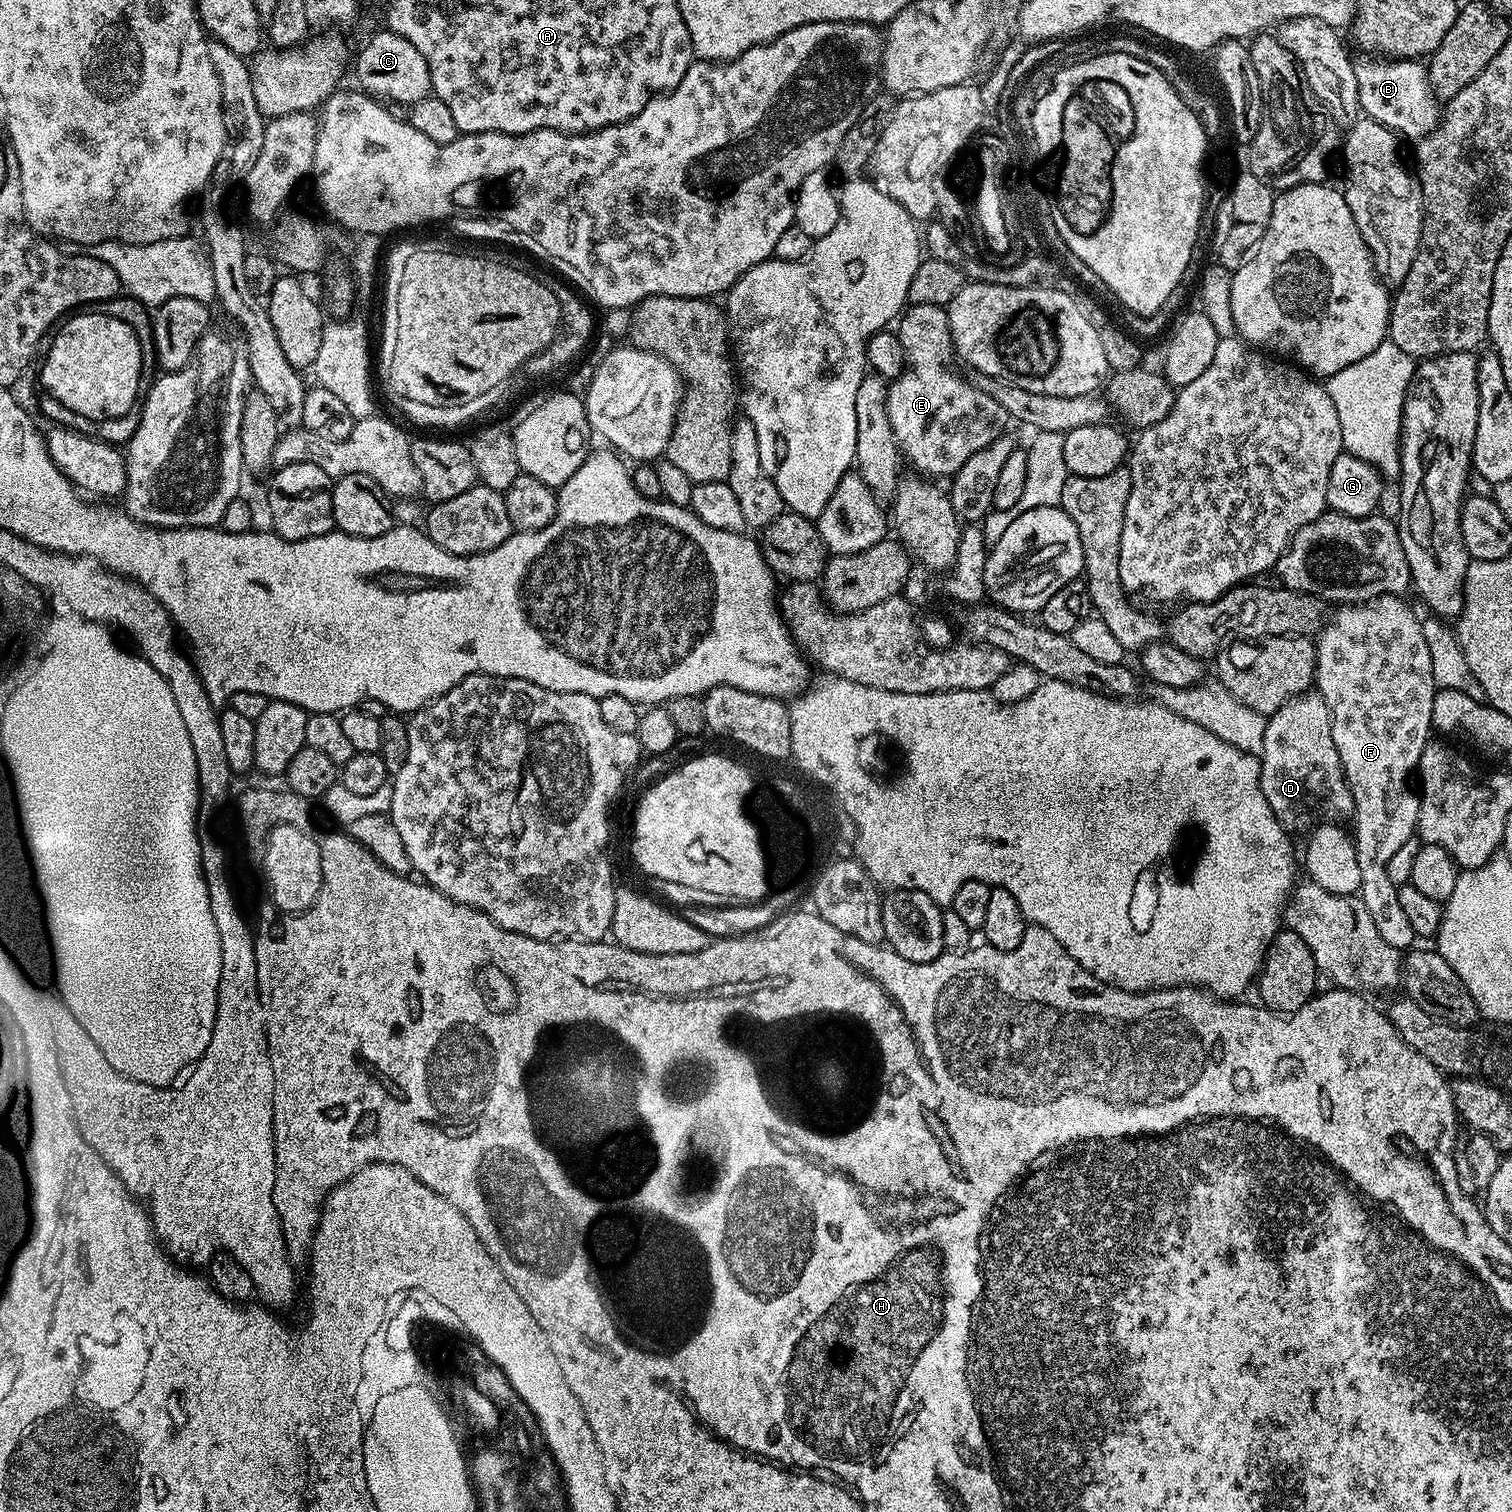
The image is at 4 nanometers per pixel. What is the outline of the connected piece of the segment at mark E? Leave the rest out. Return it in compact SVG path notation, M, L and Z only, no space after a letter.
M920 303L909 305L899 317L898 335L900 345L904 351L906 367L903 374L888 384L888 397L886 398L886 414L890 414L890 426L894 430L896 447L900 449L903 459L913 464L915 471L925 478L937 478L945 476L951 478L957 470L966 462L966 458L973 456L978 450L982 450L988 444L993 444L1005 431L1005 421L992 421L985 419L984 424L956 424L952 416L948 416L948 400L956 408L964 404L964 400L972 400L976 408L981 408L983 415L989 417L998 413L998 402L992 397L982 394L968 384L963 375L952 373L950 368L955 359L955 348L950 334L948 311L943 305L932 303Z

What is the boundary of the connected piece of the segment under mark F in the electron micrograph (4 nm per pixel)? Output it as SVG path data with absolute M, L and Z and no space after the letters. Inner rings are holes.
M1379 596L1377 600L1370 600L1366 604L1345 604L1337 607L1335 609L1337 612L1333 616L1331 613L1327 617L1324 627L1320 629L1314 640L1316 646L1316 678L1314 688L1315 691L1320 693L1320 697L1323 698L1330 710L1334 746L1338 746L1338 754L1344 767L1344 777L1348 783L1350 794L1354 798L1354 821L1356 820L1354 843L1356 845L1356 853L1358 854L1358 870L1362 870L1362 882L1360 883L1358 895L1360 901L1366 906L1366 910L1370 910L1370 918L1374 918L1374 926L1378 926L1378 934L1382 934L1382 938L1386 942L1390 942L1390 946L1401 950L1411 949L1417 943L1418 937L1415 934L1414 927L1410 926L1410 921L1406 918L1405 911L1399 905L1398 886L1390 878L1386 862L1402 847L1402 842L1409 840L1417 831L1416 823L1420 817L1420 798L1414 791L1413 785L1412 788L1408 785L1408 779L1411 776L1413 779L1422 758L1422 750L1430 743L1430 737L1433 735L1432 711L1434 710L1434 698L1438 691L1434 682L1434 666L1430 666L1430 650L1426 647L1426 638L1422 638L1421 617L1418 618L1412 613L1412 608L1406 601L1407 599L1398 596Z

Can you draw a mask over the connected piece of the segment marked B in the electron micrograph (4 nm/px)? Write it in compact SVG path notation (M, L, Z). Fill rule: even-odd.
M1360 58L1352 65L1358 78L1360 112L1374 122L1382 122L1397 137L1418 142L1440 123L1442 104L1428 77L1428 69L1419 59Z

